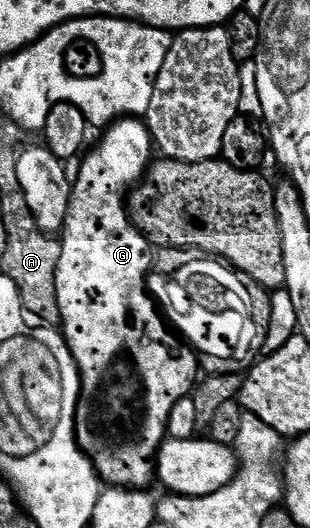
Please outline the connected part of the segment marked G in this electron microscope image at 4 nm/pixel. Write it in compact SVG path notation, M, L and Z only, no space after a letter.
M121 119L107 126L103 133L104 142L79 162L80 174L77 177L75 174L72 181L72 198L62 230L56 272L60 325L80 372L76 442L96 468L101 482L121 489L147 490L148 484L154 481L156 454L168 437L170 411L174 411L178 399L195 390L201 376L201 358L187 340L179 341L164 326L155 303L144 290L144 280L152 265L152 257L148 254L150 242L129 217L124 196L144 180L144 174L153 164L151 132L143 120Z

